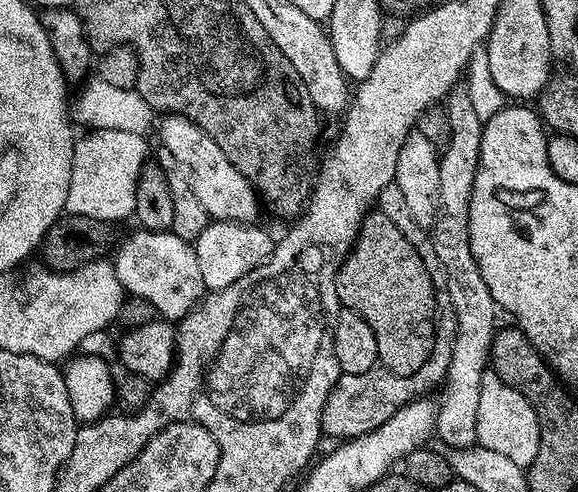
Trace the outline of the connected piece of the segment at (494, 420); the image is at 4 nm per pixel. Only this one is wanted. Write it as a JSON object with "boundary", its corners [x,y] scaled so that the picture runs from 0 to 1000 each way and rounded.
{"boundary":[[[853,754],[834,760],[830,819],[824,827],[824,884],[832,911],[874,925],[907,955],[915,955],[927,933],[927,917],[934,917],[934,860],[920,819],[913,819],[900,795],[879,787],[879,778]]]}

